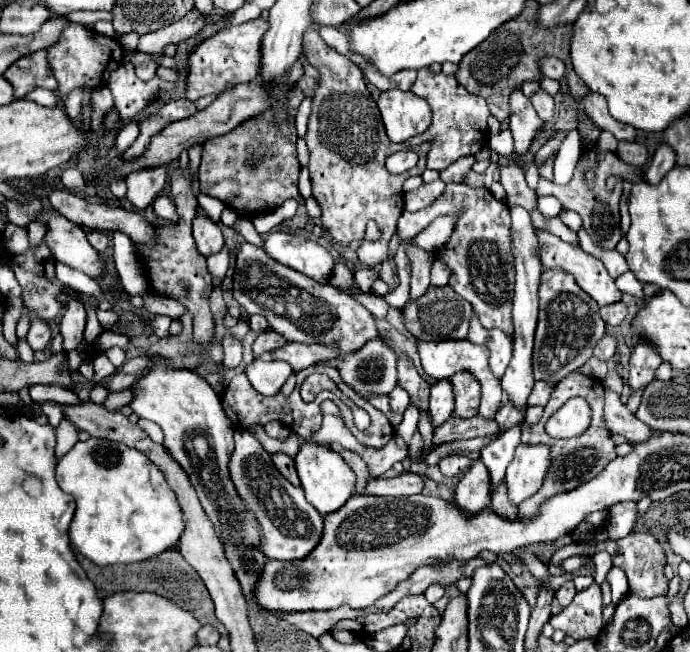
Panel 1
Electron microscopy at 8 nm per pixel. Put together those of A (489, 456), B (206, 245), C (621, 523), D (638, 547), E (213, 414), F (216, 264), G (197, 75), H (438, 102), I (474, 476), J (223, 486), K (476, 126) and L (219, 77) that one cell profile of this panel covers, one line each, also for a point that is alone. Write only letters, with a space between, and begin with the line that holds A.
A
B
C
D
E J
F
G L
H K
I

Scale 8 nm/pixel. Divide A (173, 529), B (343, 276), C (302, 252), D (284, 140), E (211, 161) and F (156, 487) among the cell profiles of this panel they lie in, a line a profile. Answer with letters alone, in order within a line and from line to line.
A F
B
C
D E

